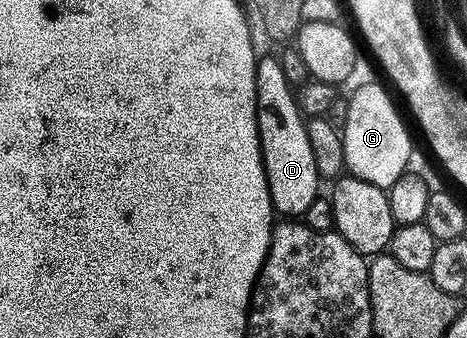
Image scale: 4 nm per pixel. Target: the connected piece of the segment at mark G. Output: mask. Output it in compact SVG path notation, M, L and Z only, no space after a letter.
M366 84L355 90L350 100L350 109L346 112L346 133L342 136L342 144L346 147L349 175L387 190L407 175L409 168L406 167L414 156L410 132L393 98L378 84Z

